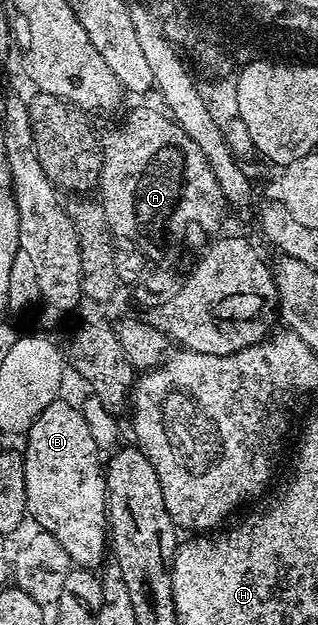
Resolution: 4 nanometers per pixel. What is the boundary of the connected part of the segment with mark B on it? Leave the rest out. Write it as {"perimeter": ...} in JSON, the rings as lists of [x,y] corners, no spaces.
{"perimeter":[[[59,398],[49,404],[32,422],[24,437],[24,478],[26,479],[26,511],[43,532],[52,534],[68,554],[71,565],[91,570],[101,569],[108,556],[108,517],[106,515],[106,477],[100,451],[92,440],[88,422],[81,407],[65,404]]]}

